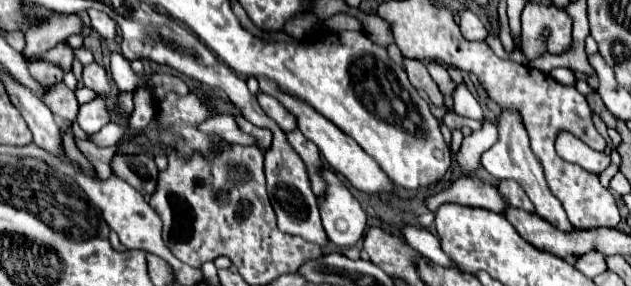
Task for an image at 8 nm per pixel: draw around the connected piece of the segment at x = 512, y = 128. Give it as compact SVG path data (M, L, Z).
M502 111L502 117L498 121L498 131L500 137L498 141L482 153L480 163L484 165L484 169L494 175L496 179L514 179L528 195L528 199L534 203L534 213L544 217L548 223L552 223L554 227L562 229L562 231L572 231L572 223L568 223L568 217L564 215L564 207L558 203L558 199L552 195L552 191L548 191L548 183L544 179L544 171L540 167L540 161L536 159L536 155L530 149L530 141L528 141L528 133L524 129L524 125L520 123L520 119L514 115L514 111Z

